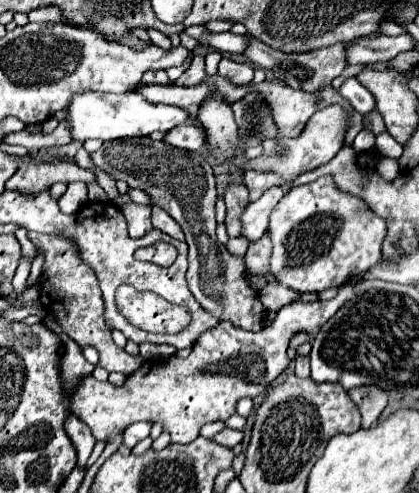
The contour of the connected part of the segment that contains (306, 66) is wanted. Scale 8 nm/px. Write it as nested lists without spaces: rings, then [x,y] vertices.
[[[245,35],[247,37],[247,47],[243,51],[245,59],[253,65],[263,67],[265,71],[273,71],[273,75],[281,75],[281,81],[293,89],[303,89],[309,93],[321,91],[325,87],[331,85],[331,81],[335,77],[341,75],[341,71],[345,69],[345,45],[347,43],[337,43],[333,47],[325,47],[325,49],[317,49],[317,51],[309,51],[309,53],[281,53],[269,45],[265,45],[263,41],[255,39],[253,35]]]

